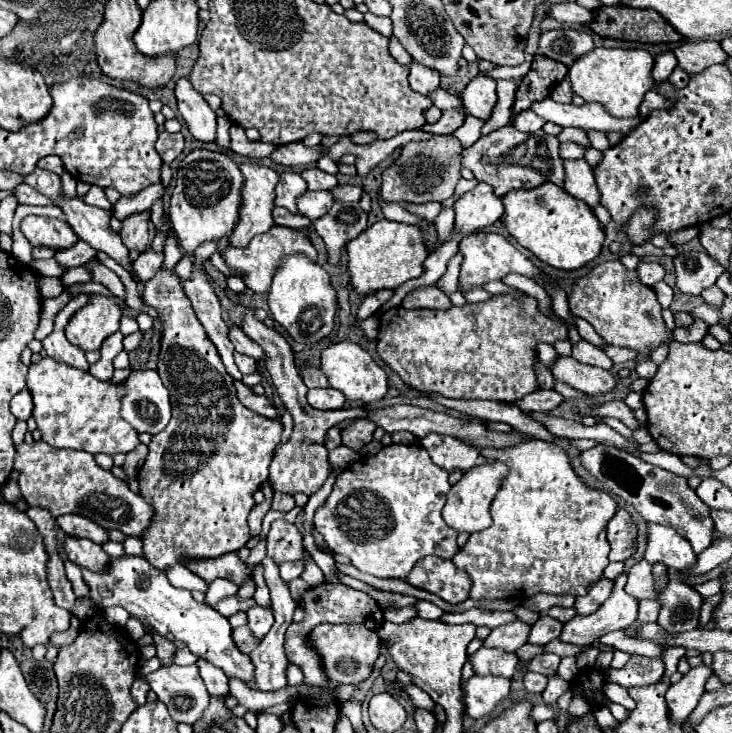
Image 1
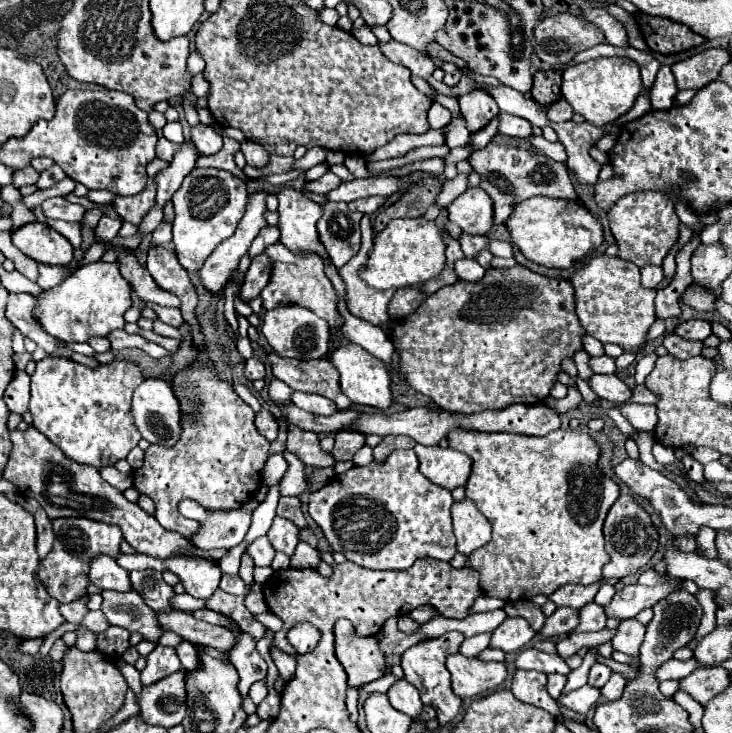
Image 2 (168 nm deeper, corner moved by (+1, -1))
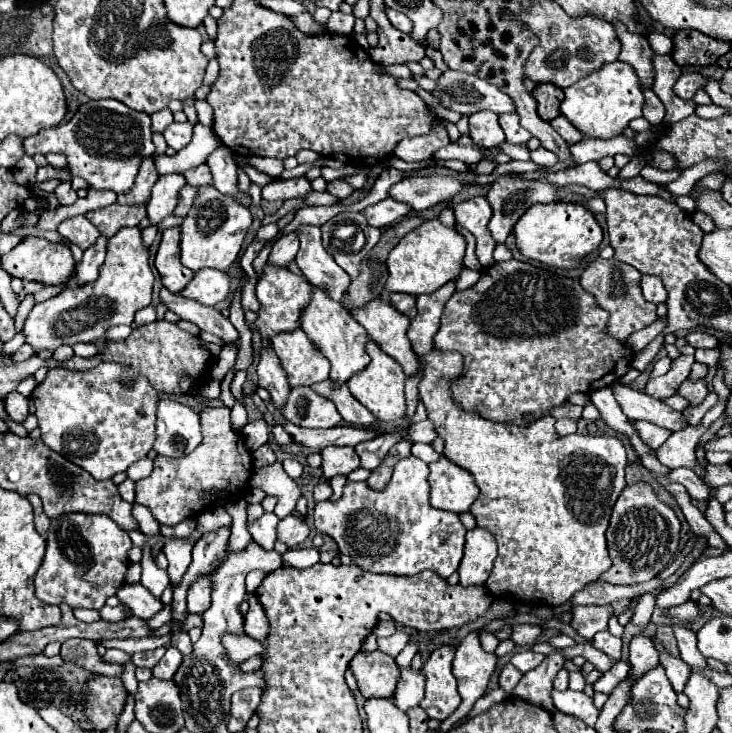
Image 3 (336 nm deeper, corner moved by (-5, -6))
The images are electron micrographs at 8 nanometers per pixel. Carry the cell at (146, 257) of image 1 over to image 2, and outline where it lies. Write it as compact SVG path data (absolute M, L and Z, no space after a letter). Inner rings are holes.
M160 223L160 227L152 233L152 245L166 245L172 241L172 233L170 233L170 225L168 223Z

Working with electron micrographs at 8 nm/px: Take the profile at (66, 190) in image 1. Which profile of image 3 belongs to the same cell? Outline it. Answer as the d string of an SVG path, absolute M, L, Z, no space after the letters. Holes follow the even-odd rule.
M76 216L76 218L64 220L58 226L58 232L66 240L70 240L72 244L80 246L82 250L86 250L88 246L92 246L98 240L98 236L100 236L100 232L96 230L96 226L92 222L88 222L84 216Z

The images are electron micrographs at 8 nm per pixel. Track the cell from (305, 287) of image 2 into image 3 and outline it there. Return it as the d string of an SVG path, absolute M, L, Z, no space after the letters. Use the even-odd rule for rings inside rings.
M314 288L310 306L302 316L302 328L304 328L304 334L308 336L308 340L312 342L312 346L332 364L330 380L334 382L334 386L346 384L354 374L362 372L368 366L370 356L366 354L364 346L368 344L370 338L368 338L366 330L354 320L354 316L342 306L342 302L330 300L330 296L324 290Z

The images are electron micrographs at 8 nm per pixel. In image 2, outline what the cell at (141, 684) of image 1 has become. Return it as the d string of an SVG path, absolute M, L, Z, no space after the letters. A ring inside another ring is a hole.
M156 645L156 649L146 657L148 665L146 669L140 673L140 683L146 687L146 685L152 685L160 679L164 679L166 675L182 669L180 665L180 659L176 655L176 649L174 647L164 647L164 645Z

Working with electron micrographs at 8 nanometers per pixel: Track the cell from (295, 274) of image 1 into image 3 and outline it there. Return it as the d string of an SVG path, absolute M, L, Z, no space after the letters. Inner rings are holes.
M296 330L294 334L278 334L278 338L272 340L272 348L282 362L292 388L324 382L330 374L330 362L326 362L326 358L310 346L304 330Z

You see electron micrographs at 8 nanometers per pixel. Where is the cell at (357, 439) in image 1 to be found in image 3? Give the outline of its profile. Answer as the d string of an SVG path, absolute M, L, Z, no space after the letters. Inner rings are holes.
M330 446L330 448L322 450L320 454L322 454L322 474L328 480L334 476L346 476L360 466L360 458L354 452L354 448L350 448L350 446L346 446L346 448Z

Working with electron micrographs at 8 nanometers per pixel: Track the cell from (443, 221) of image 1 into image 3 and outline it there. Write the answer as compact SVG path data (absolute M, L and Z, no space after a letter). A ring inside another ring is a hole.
M462 272L456 280L456 290L466 290L470 286L474 286L480 278L480 272Z

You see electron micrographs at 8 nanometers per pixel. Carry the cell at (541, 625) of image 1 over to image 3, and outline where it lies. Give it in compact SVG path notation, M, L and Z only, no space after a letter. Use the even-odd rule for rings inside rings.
M604 604L604 606L574 606L572 610L572 628L592 640L596 632L602 632L602 630L608 630L608 620L610 616L614 614L612 606L610 604Z

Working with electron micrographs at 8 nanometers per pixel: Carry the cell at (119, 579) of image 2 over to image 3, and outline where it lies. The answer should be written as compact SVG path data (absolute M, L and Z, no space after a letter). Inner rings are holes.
M126 584L126 586L120 586L118 594L122 604L126 604L134 616L138 618L152 618L154 614L158 614L164 604L160 602L160 598L152 596L142 584Z

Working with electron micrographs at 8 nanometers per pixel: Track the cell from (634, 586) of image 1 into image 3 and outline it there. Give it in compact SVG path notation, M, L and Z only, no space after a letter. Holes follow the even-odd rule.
M662 652L662 666L666 670L666 676L672 684L672 688L680 694L684 690L684 684L690 678L690 666L686 666L686 662L682 662L680 658L672 658L666 652Z

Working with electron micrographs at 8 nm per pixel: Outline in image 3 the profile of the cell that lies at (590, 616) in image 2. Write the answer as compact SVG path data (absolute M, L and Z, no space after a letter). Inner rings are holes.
M598 632L592 640L592 646L602 650L604 654L608 654L612 660L620 660L620 656L622 656L622 640L612 636L610 632Z

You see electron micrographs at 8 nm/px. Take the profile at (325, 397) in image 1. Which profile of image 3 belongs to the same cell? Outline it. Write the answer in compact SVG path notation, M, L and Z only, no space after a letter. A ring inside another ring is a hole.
M308 386L292 388L280 412L288 422L302 428L332 428L342 424L342 416L334 402L316 394Z

